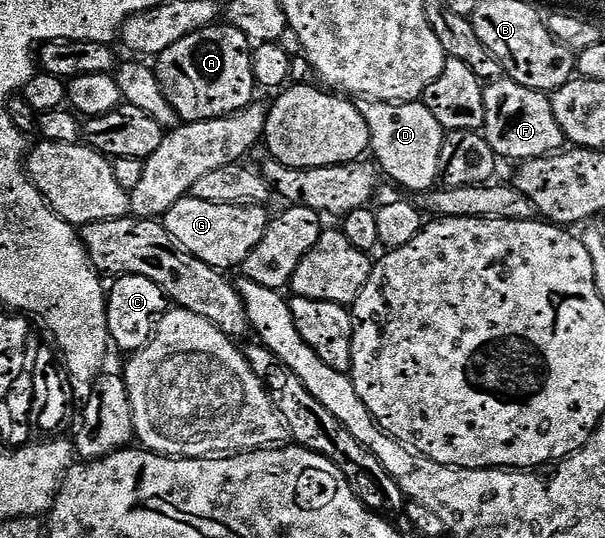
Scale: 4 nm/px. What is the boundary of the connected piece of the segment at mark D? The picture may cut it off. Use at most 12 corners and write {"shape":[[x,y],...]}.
{"shape":[[421,100],[361,102],[369,152],[410,193],[440,181],[447,139]]}

